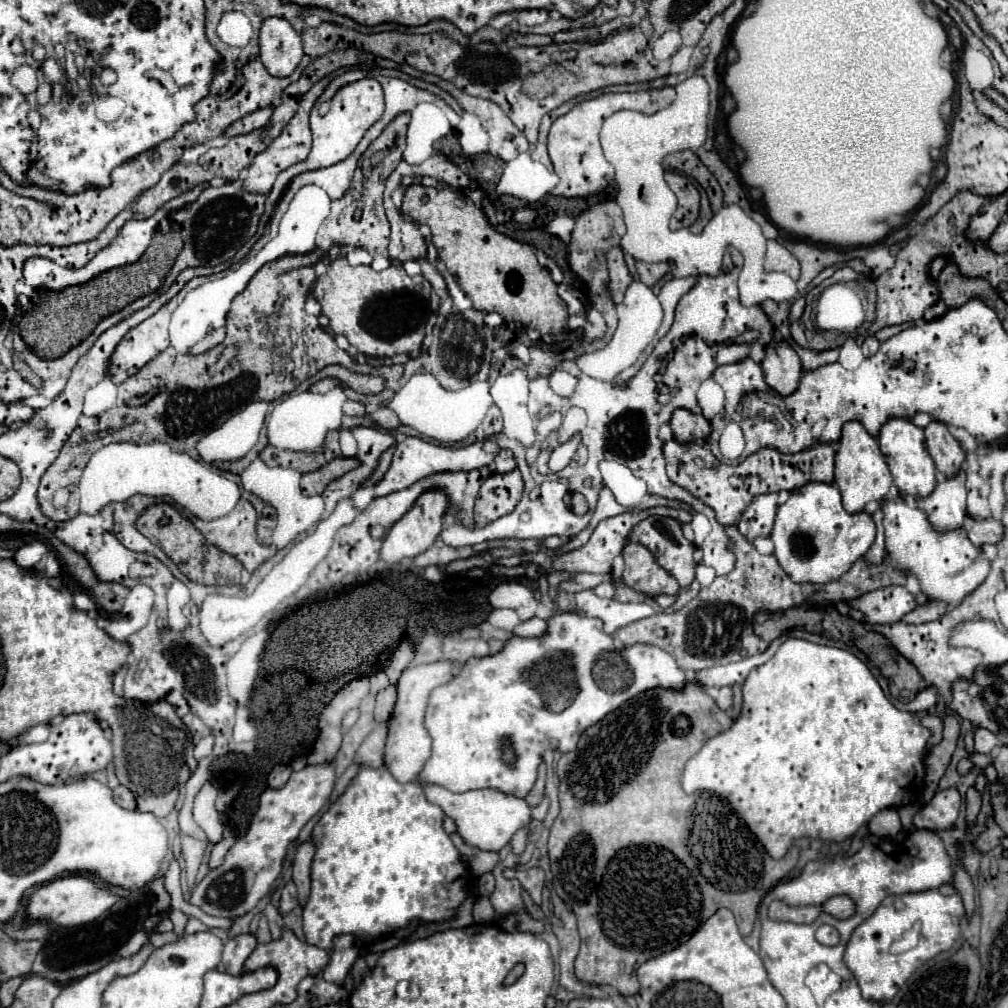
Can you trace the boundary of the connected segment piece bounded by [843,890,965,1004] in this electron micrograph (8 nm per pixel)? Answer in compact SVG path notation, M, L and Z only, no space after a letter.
M927 890L903 896L887 896L875 914L855 928L843 956L847 968L859 982L863 998L879 1004L891 1002L899 986L903 986L923 962L953 946L959 936L959 920L963 916L965 910L959 894L943 896L939 890Z

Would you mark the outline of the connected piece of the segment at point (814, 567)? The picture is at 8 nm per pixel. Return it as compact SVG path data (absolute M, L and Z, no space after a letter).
M809 482L793 490L789 500L777 508L771 538L775 542L775 558L793 582L825 584L843 576L871 548L875 524L865 510L849 514L841 506L835 484Z

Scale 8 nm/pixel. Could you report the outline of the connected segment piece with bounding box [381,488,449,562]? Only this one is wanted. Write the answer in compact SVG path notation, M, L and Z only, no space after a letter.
M431 488L429 492L423 492L417 498L417 504L413 504L413 508L409 508L409 512L405 512L405 516L401 516L401 520L393 524L393 528L387 532L381 548L381 558L385 562L399 562L401 558L415 558L417 554L425 552L441 534L441 524L447 508L449 496L445 496L441 488Z

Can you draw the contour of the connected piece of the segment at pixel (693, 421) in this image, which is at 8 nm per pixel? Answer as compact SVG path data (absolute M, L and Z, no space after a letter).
M677 408L671 416L671 428L679 442L707 440L711 434L711 424L703 414L693 414L691 410Z

